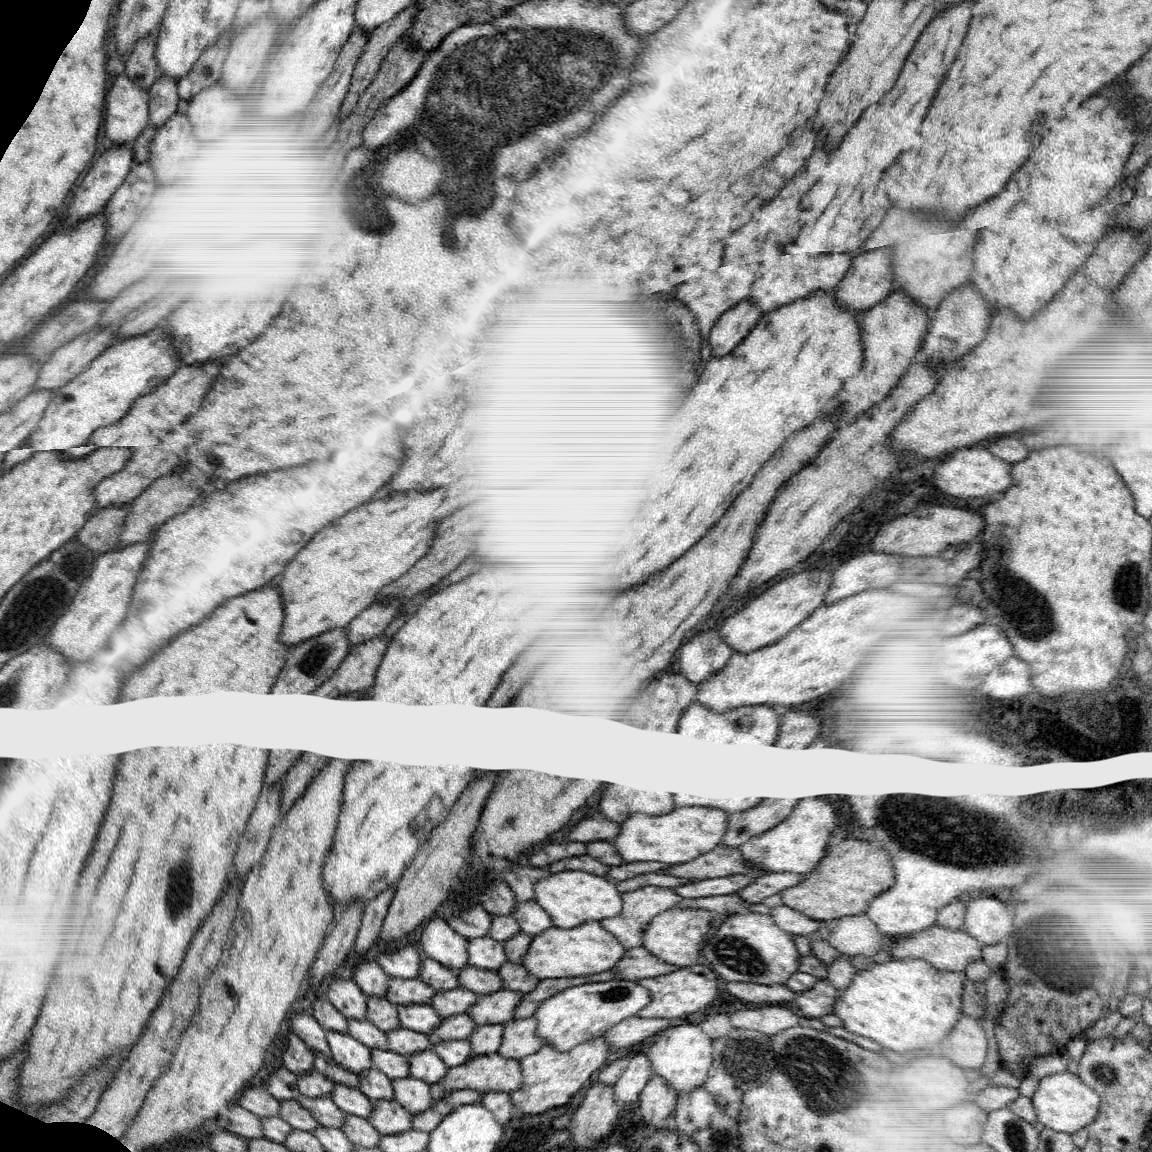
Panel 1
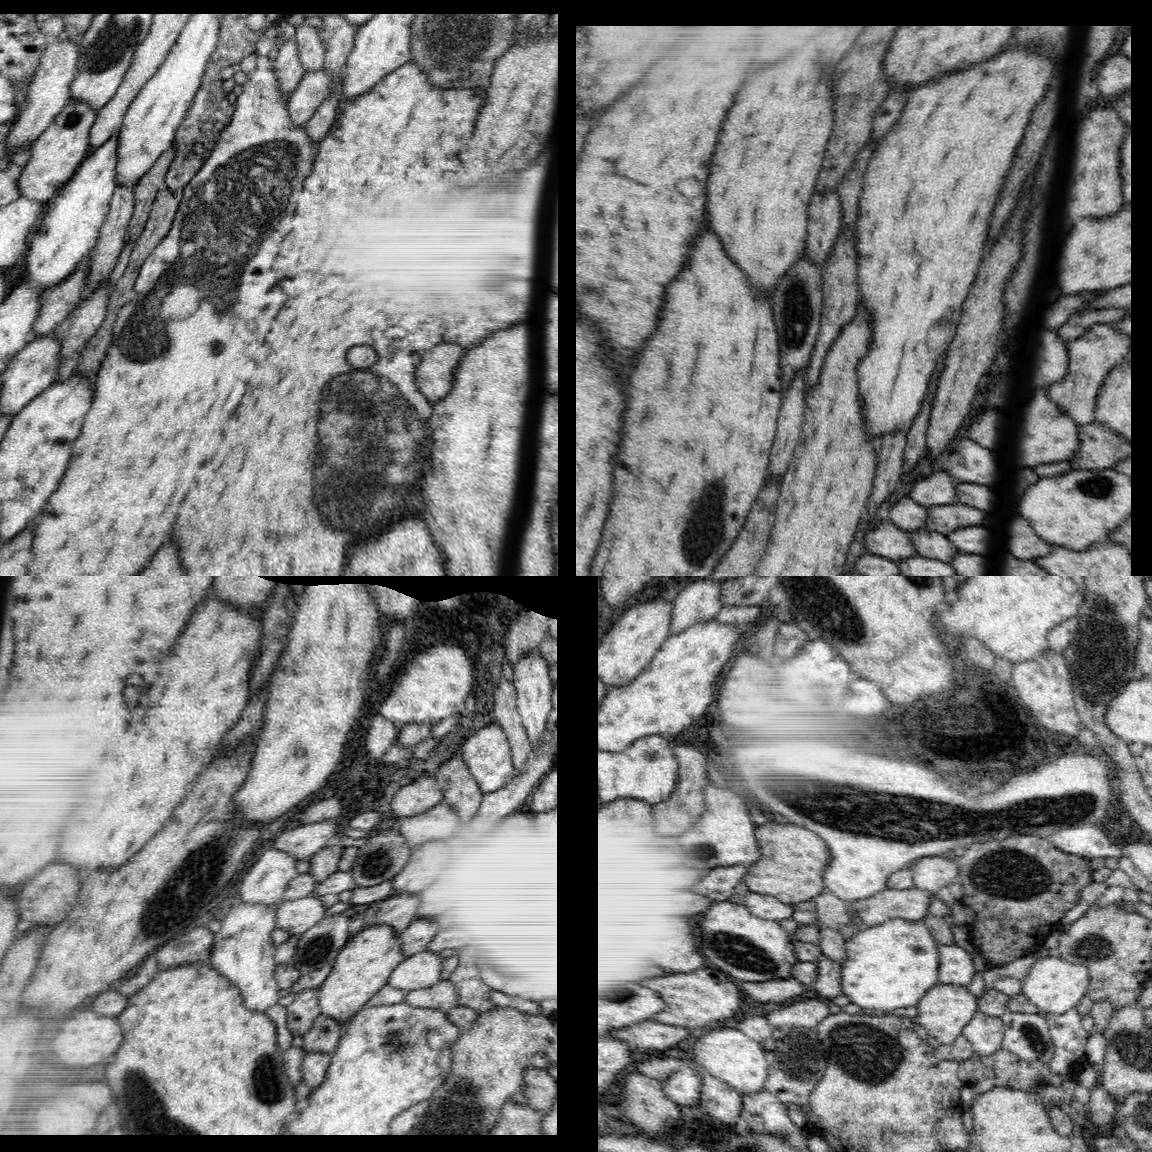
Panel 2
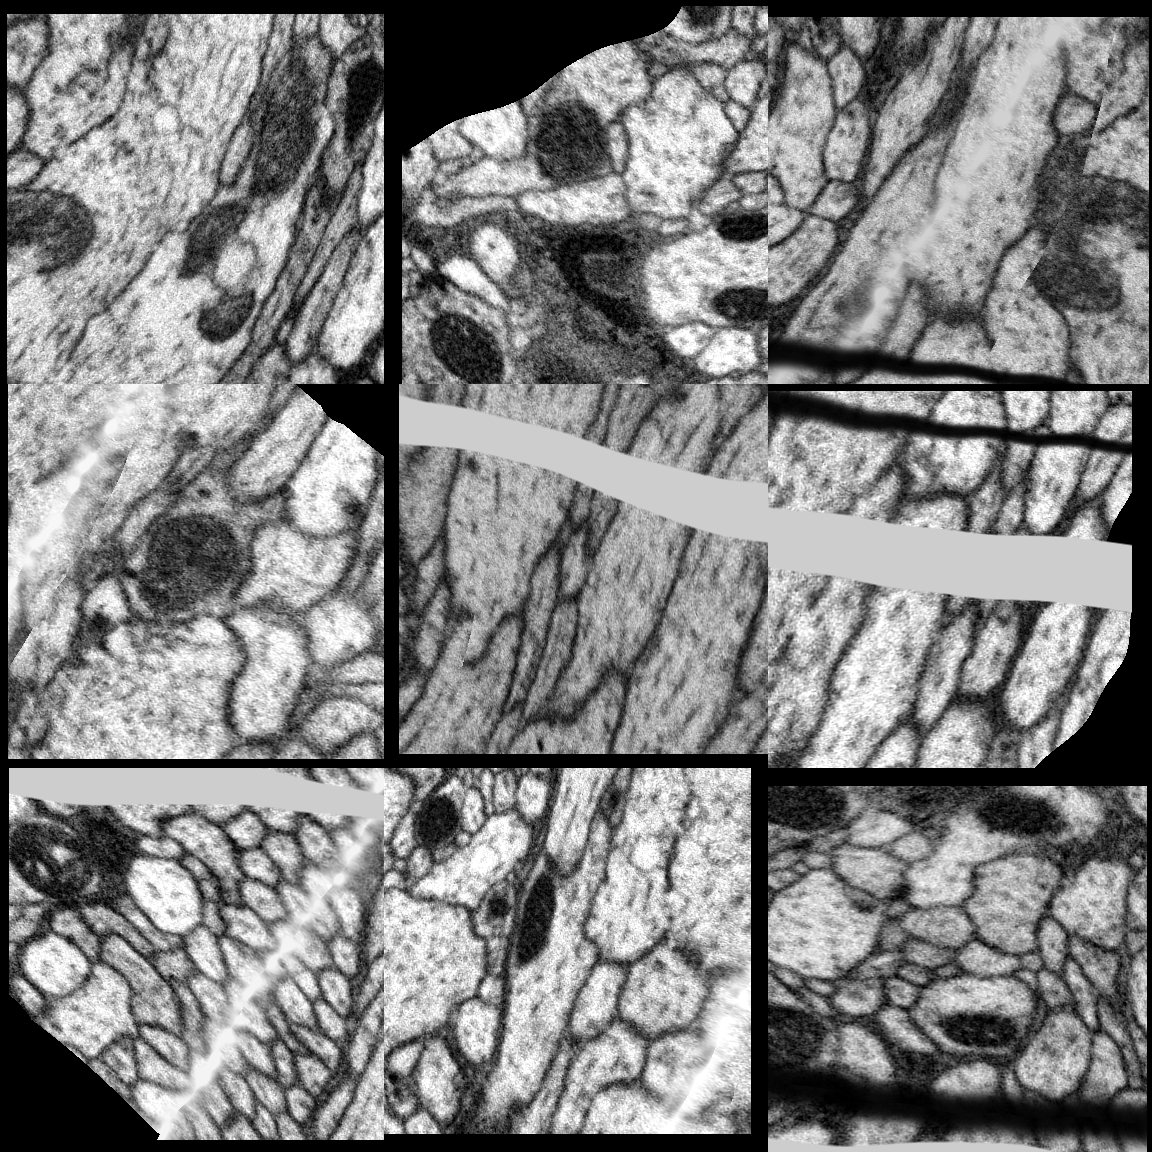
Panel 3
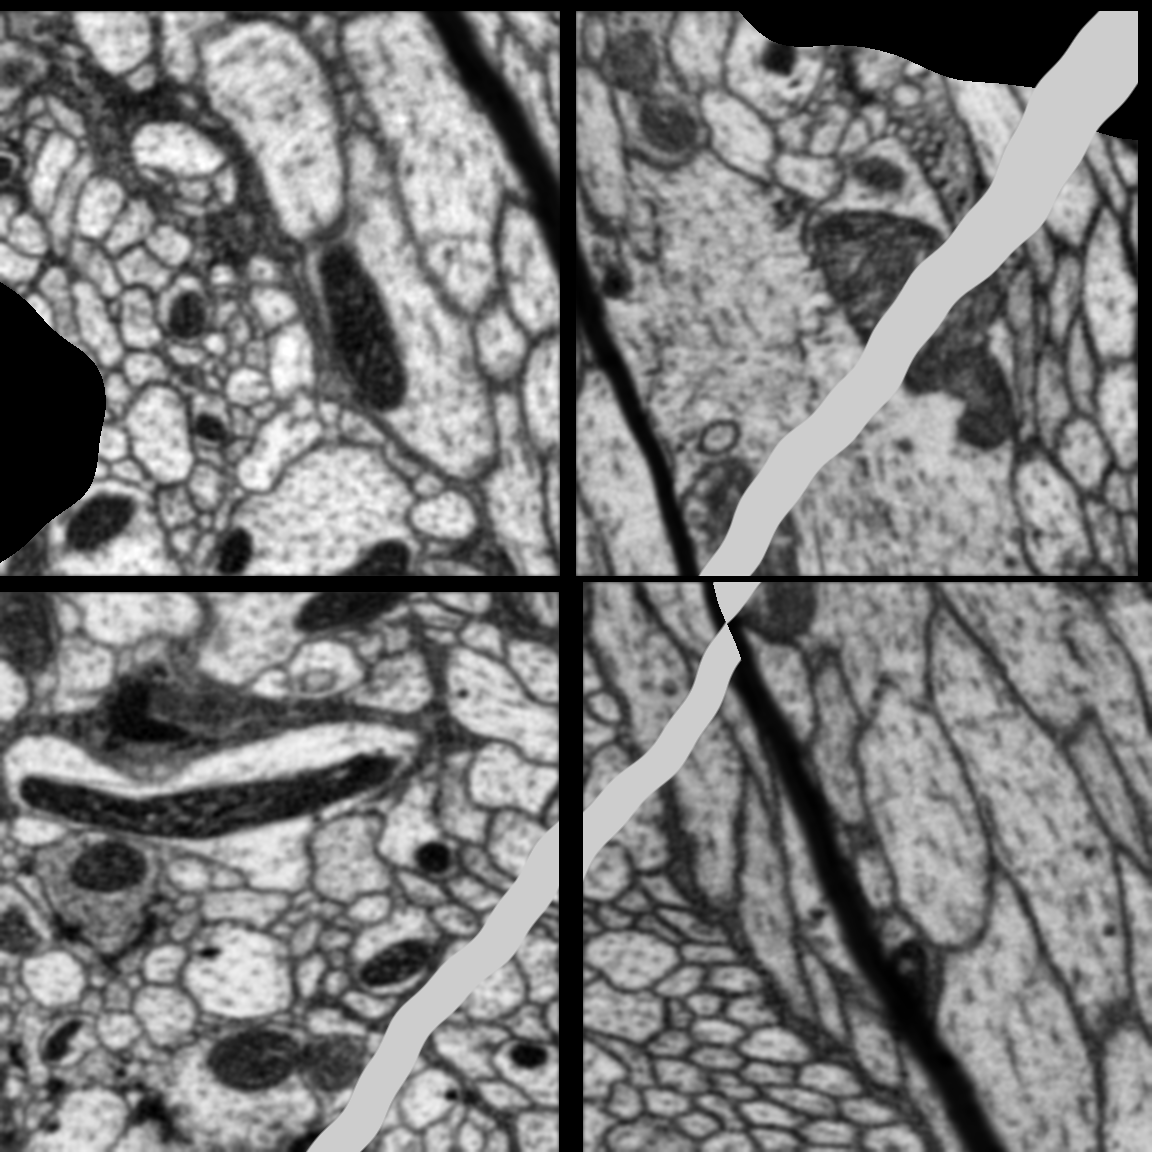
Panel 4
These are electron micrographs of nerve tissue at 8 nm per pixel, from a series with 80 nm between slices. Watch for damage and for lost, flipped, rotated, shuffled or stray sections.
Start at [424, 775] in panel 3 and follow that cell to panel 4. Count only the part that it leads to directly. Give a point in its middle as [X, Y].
[142, 366]

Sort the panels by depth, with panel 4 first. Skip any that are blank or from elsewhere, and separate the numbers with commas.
4, 2, 1, 3

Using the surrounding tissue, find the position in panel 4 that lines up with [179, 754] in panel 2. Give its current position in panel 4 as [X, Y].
[425, 169]

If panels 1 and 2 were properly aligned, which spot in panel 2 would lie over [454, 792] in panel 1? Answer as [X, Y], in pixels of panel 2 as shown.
[955, 312]

